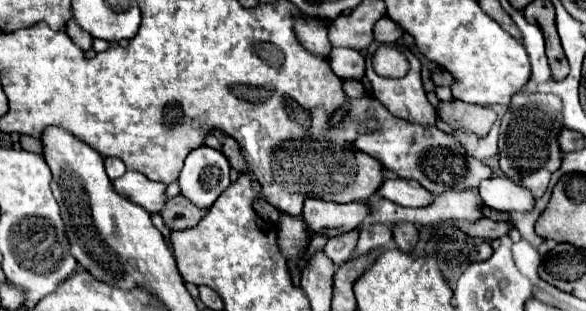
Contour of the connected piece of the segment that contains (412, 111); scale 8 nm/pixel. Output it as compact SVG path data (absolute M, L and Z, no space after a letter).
M373 42L373 44L369 46L367 58L365 58L365 62L367 62L367 78L369 78L371 86L373 86L375 98L379 98L379 100L387 106L387 110L393 112L393 116L399 116L399 118L405 118L405 120L411 120L411 122L417 122L417 124L435 124L435 114L437 114L437 112L435 112L435 108L429 104L429 100L427 100L427 96L425 96L425 90L423 90L423 82L421 82L421 62L419 62L409 50L405 50L407 60L409 60L409 64L411 64L407 76L403 76L403 78L383 78L383 76L377 76L375 70L373 70L373 66L371 66L371 58L373 58L373 54L375 54L375 50L377 50L379 46L381 46L381 42Z

